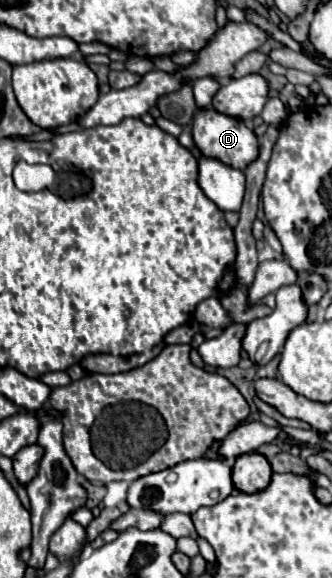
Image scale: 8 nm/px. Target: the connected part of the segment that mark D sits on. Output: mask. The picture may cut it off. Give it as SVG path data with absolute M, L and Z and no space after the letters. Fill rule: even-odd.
M212 107L198 109L198 113L194 115L194 121L192 121L192 137L194 137L196 147L202 151L202 155L214 157L240 171L244 171L258 157L258 137L254 135L254 131L248 129L244 125L244 121L222 115L218 111L214 111Z

